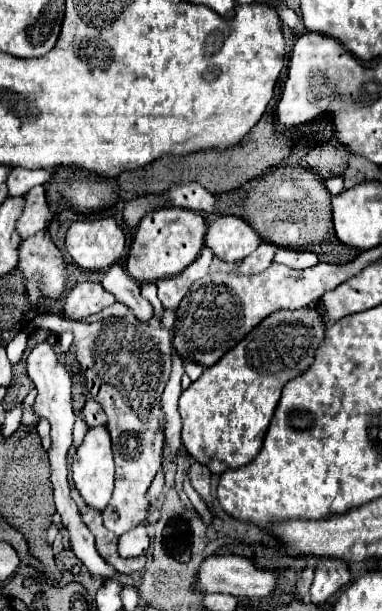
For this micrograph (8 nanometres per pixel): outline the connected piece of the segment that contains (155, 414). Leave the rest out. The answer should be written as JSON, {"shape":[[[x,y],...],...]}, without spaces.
{"shape":[[[40,315],[36,317],[40,327],[48,327],[52,331],[72,331],[74,333],[74,345],[76,359],[84,369],[88,391],[90,395],[104,407],[104,413],[108,415],[108,431],[112,439],[112,451],[114,451],[114,463],[116,463],[116,487],[114,495],[110,499],[110,505],[102,511],[104,527],[116,535],[122,535],[138,525],[142,525],[148,519],[150,501],[148,501],[148,489],[152,485],[152,479],[162,469],[162,445],[164,445],[164,413],[162,413],[162,391],[170,377],[172,367],[172,343],[170,343],[170,331],[156,325],[156,323],[142,323],[136,317],[134,319],[106,319],[92,325],[84,323],[66,323],[58,315]]]}

